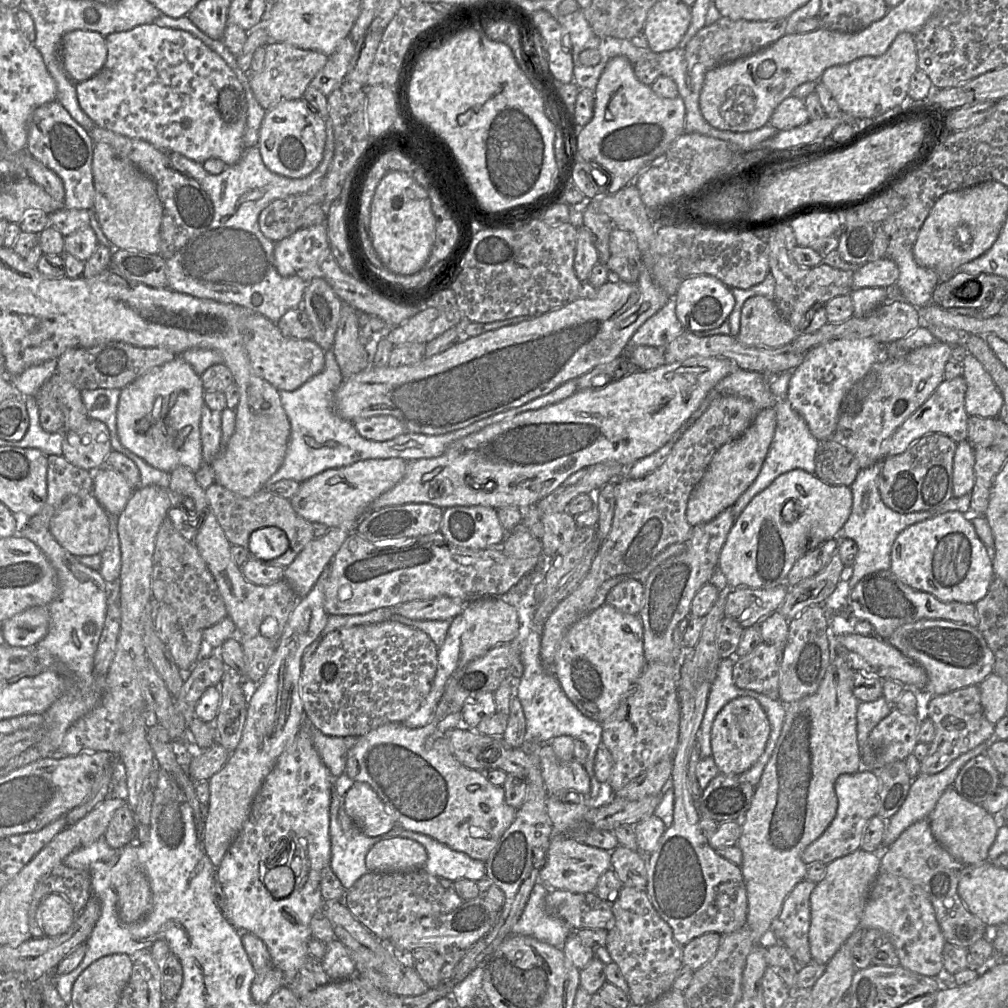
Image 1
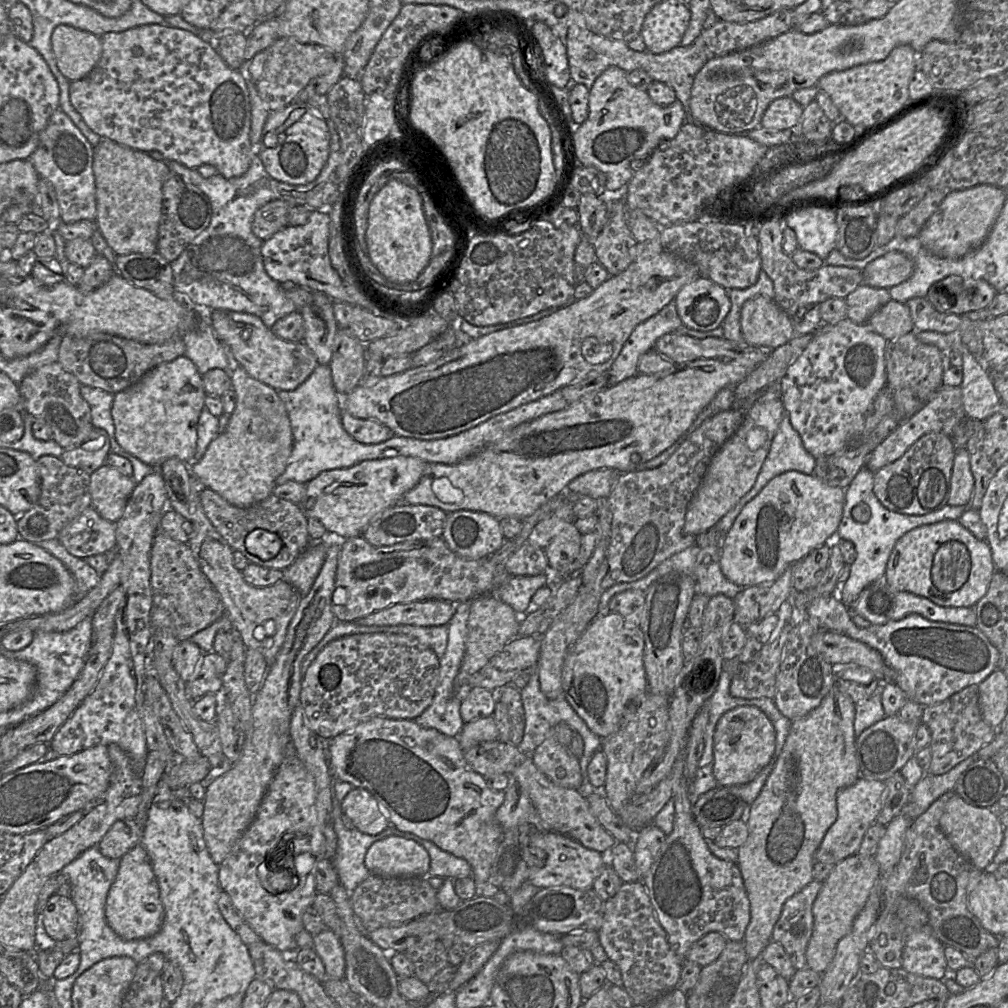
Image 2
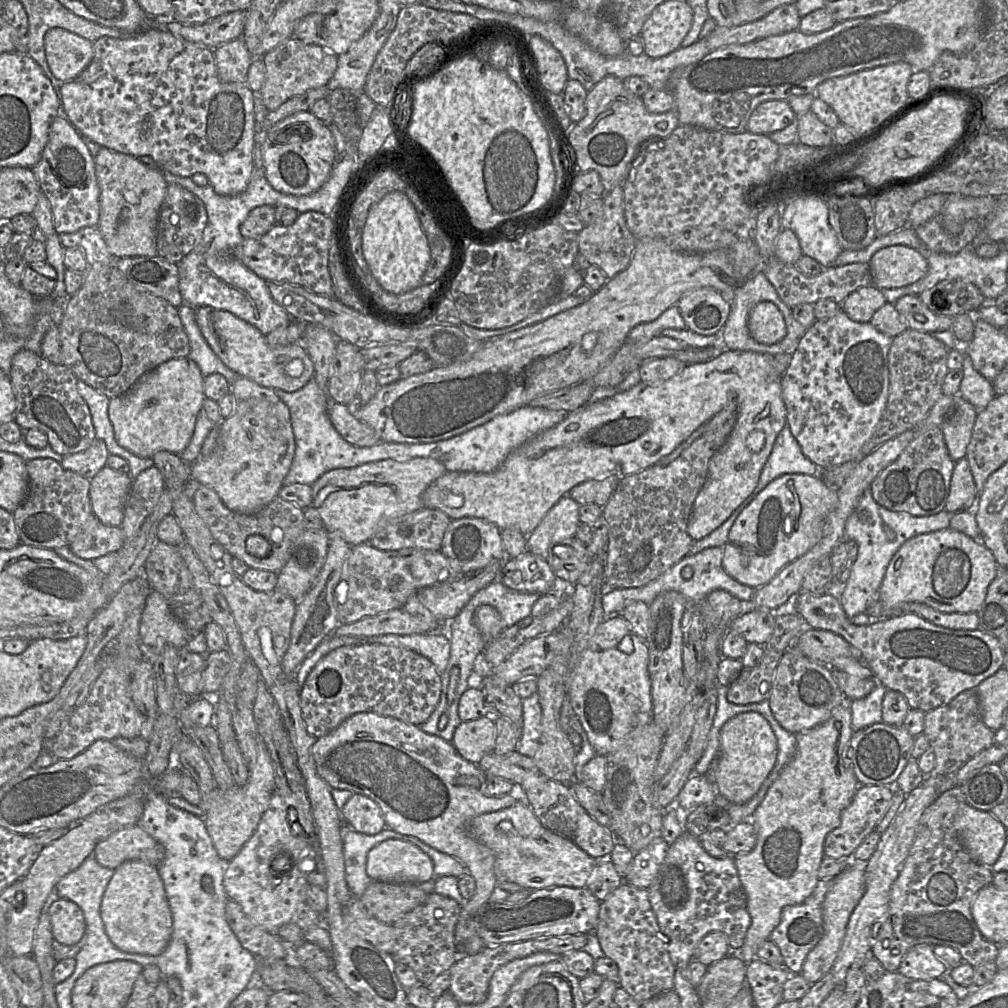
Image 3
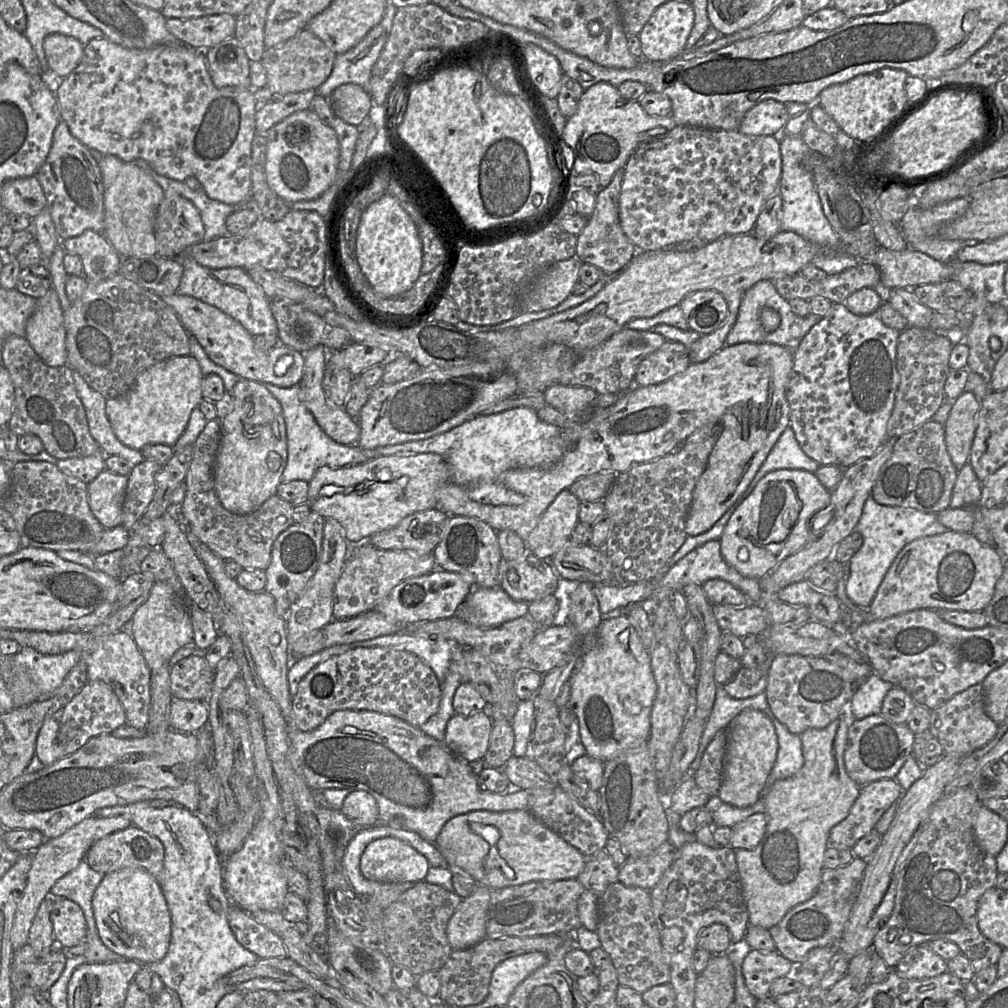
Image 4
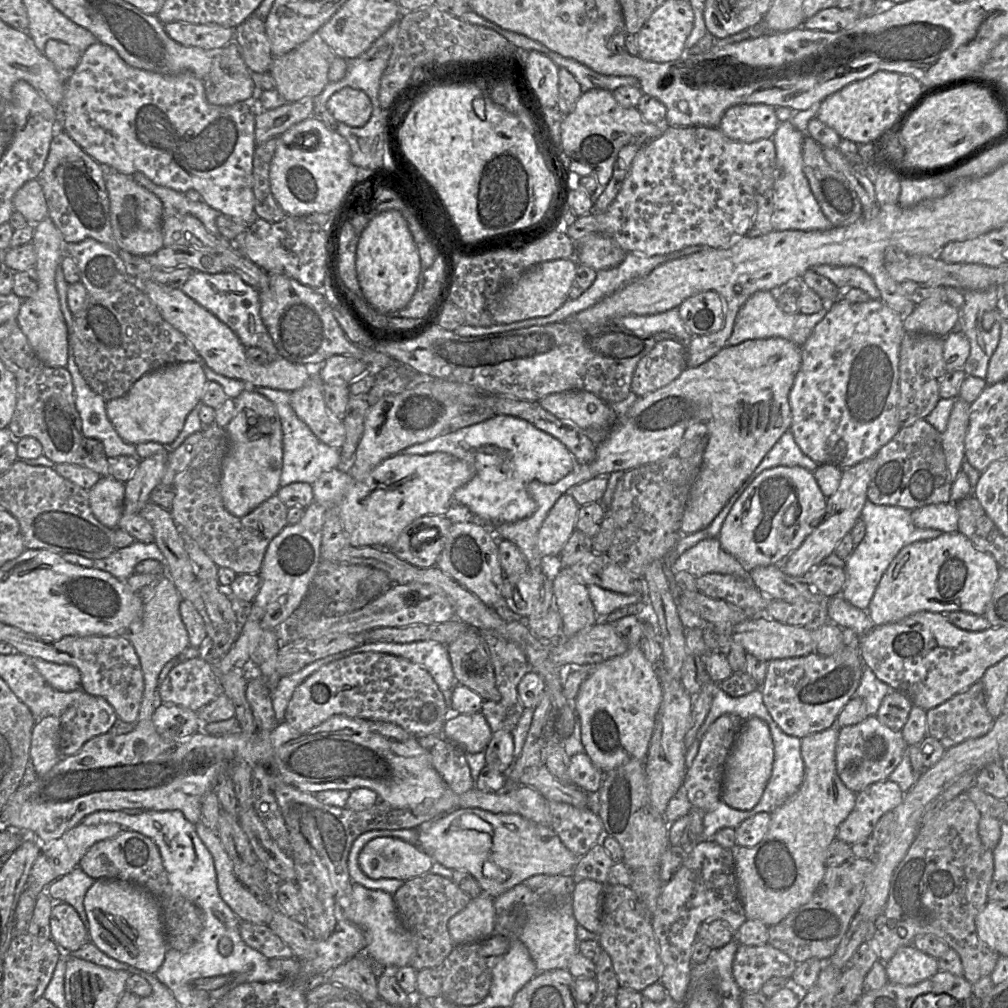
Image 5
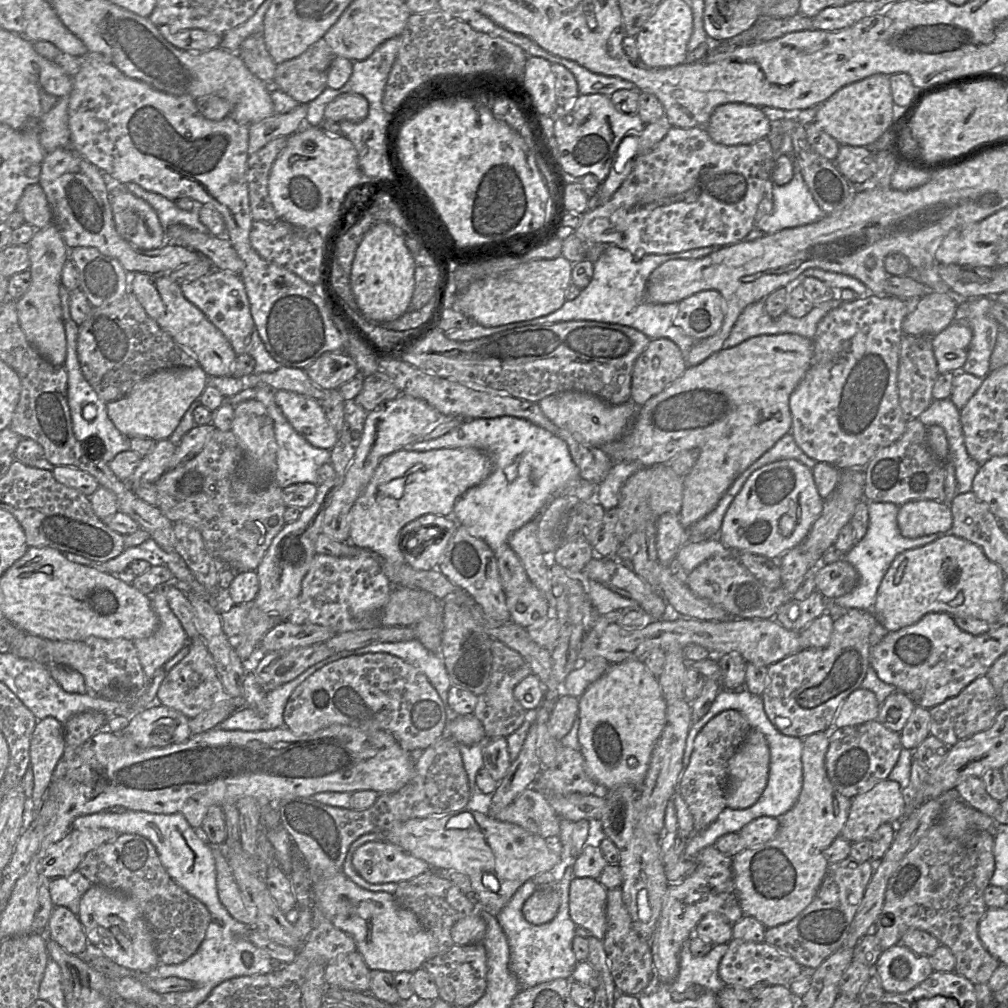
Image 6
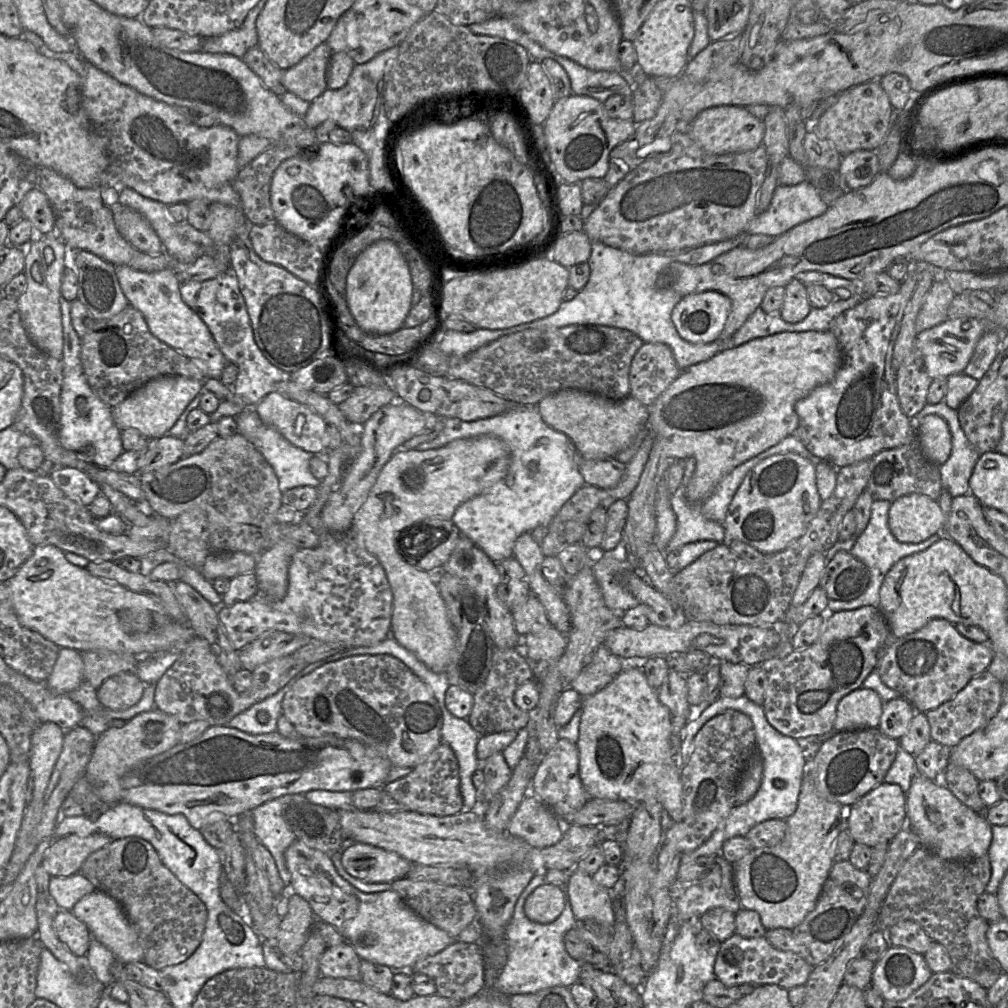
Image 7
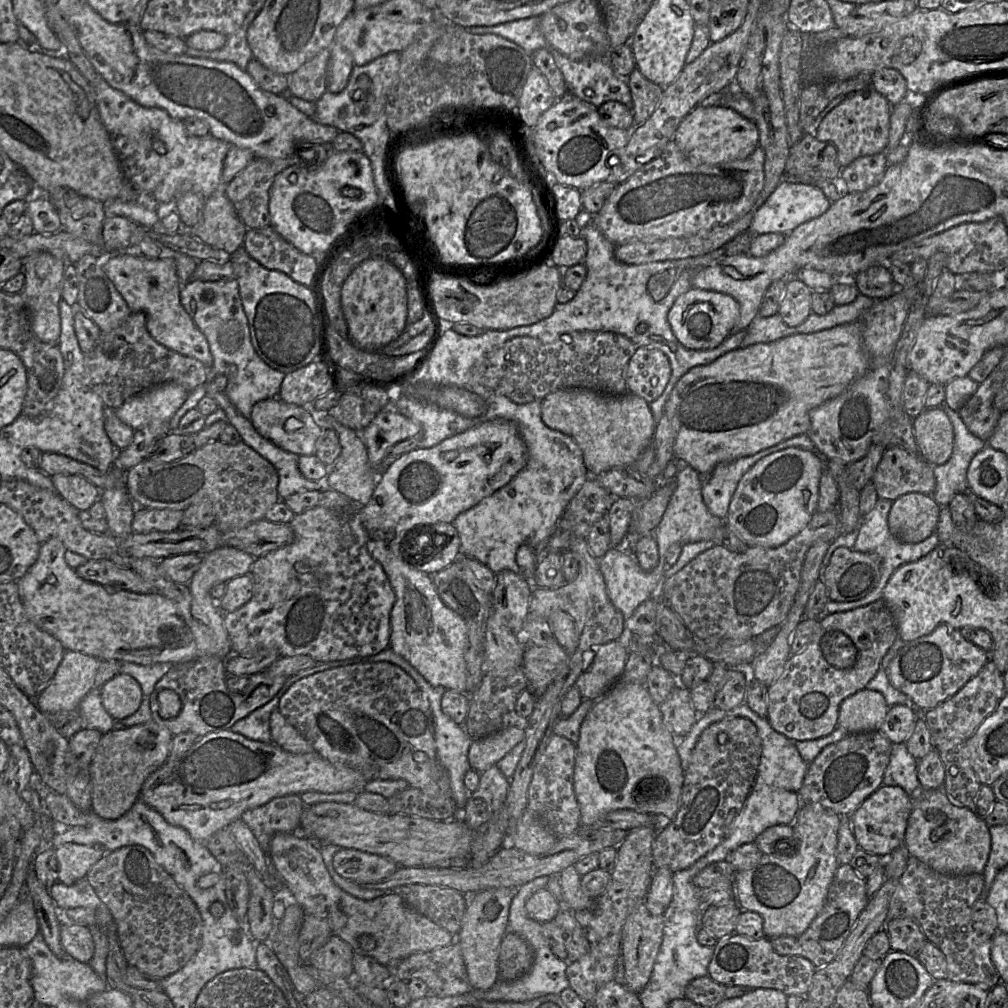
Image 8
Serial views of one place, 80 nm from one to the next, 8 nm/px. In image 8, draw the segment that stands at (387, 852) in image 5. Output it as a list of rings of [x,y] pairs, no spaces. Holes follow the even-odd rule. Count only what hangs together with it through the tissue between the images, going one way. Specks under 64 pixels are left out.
[[[342,848],[333,856],[333,867],[346,879],[356,883],[370,883],[388,877],[400,866],[377,854]]]

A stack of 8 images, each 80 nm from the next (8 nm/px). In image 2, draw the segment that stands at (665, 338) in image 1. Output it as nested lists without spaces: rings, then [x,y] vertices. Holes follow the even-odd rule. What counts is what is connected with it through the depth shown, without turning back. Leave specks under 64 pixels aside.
[[[674,299],[664,306],[657,314],[638,324],[624,343],[619,355],[607,372],[607,386],[614,386],[627,378],[638,374],[639,358],[654,348],[656,341],[665,334],[674,333],[683,323],[677,313]]]

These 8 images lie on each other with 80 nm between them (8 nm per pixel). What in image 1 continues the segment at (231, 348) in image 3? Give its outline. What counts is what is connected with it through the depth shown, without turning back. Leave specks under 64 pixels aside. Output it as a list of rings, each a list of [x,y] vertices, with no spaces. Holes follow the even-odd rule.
[[[243,314],[239,317],[239,328],[253,372],[278,391],[294,391],[324,368],[325,351],[319,345],[312,339],[284,336],[276,323],[261,314]]]

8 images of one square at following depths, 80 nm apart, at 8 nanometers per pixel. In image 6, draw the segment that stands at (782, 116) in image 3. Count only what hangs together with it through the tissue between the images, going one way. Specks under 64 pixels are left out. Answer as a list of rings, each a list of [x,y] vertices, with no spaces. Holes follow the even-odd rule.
[[[727,103],[715,108],[705,128],[716,143],[734,146],[767,138],[771,126],[760,107]]]

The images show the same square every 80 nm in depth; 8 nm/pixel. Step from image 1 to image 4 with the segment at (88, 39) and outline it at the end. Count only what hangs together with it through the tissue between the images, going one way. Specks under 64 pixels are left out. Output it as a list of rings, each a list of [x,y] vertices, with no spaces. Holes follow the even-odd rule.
[[[53,33],[45,39],[44,49],[49,68],[57,79],[66,78],[79,65],[85,45],[77,39]]]

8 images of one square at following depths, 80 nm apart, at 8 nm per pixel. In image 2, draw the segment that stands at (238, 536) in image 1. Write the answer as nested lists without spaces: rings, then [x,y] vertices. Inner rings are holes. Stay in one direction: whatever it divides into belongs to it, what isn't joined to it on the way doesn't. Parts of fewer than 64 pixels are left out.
[[[206,488],[199,493],[204,512],[215,529],[228,542],[234,551],[241,552],[250,563],[276,569],[287,569],[299,555],[311,544],[307,529],[307,517],[303,514],[298,504],[276,497],[268,496],[266,499],[248,508],[239,508],[230,504],[218,493]],[[255,529],[264,529],[277,534],[282,540],[282,548],[279,554],[268,561],[262,561],[250,554],[245,547],[246,536]]]

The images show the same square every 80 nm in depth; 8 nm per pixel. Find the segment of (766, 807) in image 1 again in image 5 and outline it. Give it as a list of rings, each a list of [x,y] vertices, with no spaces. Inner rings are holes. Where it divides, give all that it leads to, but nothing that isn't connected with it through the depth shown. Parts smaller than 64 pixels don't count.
[[[837,726],[807,735],[801,739],[801,755],[805,777],[798,791],[777,807],[771,814],[769,829],[761,842],[753,847],[735,848],[735,873],[738,892],[747,919],[759,920],[774,926],[792,911],[808,903],[825,875],[826,852],[836,839],[839,825],[849,816],[856,802],[857,793],[851,791],[840,779],[836,767]]]

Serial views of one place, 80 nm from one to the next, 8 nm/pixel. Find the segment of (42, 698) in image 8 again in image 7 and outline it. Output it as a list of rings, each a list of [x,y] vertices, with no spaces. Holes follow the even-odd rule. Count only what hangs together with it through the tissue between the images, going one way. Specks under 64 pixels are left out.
[[[60,647],[57,661],[47,679],[49,688],[58,694],[68,694],[85,680],[84,662],[81,652]]]

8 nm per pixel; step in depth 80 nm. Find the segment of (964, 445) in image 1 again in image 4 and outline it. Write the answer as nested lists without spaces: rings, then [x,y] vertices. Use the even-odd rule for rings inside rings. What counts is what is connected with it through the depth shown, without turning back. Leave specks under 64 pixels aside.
[[[965,464],[957,471],[953,487],[951,508],[976,508],[980,499],[982,483],[975,475],[971,465]]]

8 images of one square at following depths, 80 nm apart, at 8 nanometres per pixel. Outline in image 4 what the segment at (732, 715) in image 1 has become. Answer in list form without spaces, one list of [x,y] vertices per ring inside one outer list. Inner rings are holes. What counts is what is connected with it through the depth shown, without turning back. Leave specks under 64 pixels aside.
[[[744,710],[727,728],[727,750],[724,760],[720,799],[738,808],[750,807],[757,802],[776,762],[778,739],[767,715],[759,710]]]

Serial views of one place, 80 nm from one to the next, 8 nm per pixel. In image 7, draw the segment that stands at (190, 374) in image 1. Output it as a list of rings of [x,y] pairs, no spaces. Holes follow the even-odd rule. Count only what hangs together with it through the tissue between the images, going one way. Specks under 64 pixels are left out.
[[[168,375],[149,380],[132,391],[126,399],[111,408],[115,425],[121,429],[135,429],[147,439],[156,439],[166,435],[178,420],[187,405],[203,390],[203,381],[185,376]]]

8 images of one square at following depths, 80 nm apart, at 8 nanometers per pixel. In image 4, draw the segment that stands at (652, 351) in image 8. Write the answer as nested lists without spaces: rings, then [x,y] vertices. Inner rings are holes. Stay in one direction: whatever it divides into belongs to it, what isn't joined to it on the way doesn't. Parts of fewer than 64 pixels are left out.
[[[667,340],[640,363],[634,382],[638,387],[658,385],[684,372],[690,364],[688,348]]]

